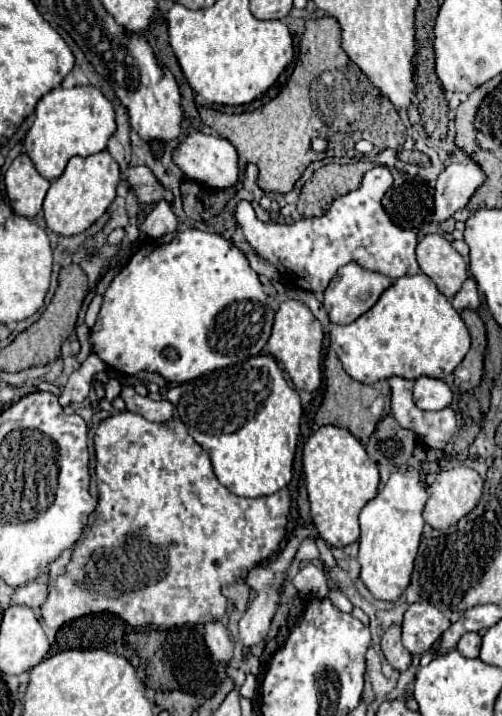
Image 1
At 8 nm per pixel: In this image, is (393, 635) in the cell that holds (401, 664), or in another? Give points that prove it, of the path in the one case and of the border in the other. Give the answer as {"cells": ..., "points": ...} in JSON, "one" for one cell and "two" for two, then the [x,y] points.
{"cells":"one","points":[[389,653]]}

